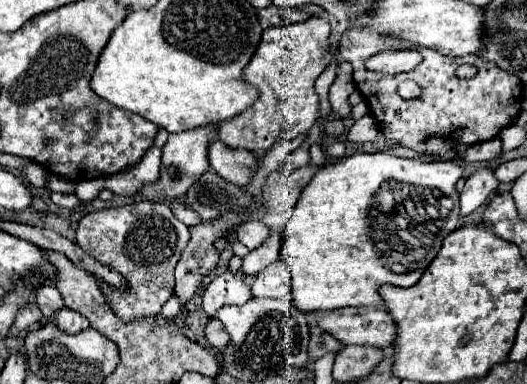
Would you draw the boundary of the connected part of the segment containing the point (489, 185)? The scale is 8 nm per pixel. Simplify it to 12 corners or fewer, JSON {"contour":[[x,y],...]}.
{"contour":[[477,168],[461,192],[461,216],[479,208],[495,190],[491,168]]}

